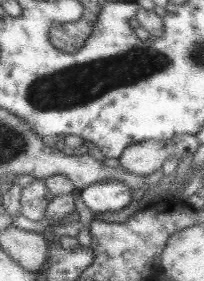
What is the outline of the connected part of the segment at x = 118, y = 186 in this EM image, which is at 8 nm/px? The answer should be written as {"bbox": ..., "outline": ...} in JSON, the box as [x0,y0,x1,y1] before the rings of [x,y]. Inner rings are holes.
{"bbox":[78,179,133,213],"outline":[[[107,179],[89,185],[78,194],[94,213],[108,213],[128,206],[133,200],[132,191],[123,181]]]}

